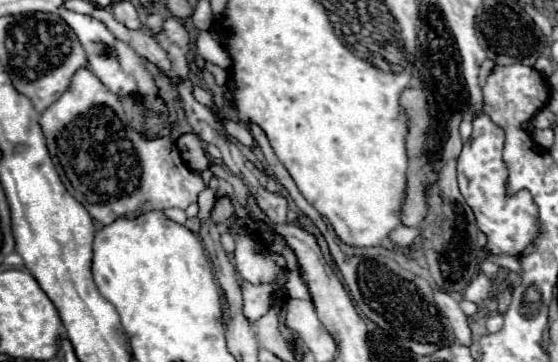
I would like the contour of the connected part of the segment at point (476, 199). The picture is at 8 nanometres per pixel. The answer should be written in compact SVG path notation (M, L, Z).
M477 116L473 120L473 134L469 146L469 152L463 152L457 164L461 194L465 202L473 208L477 226L489 238L487 252L517 256L537 234L537 208L531 200L531 194L527 190L521 190L515 196L505 196L507 168L501 160L503 130L495 126L489 116Z

